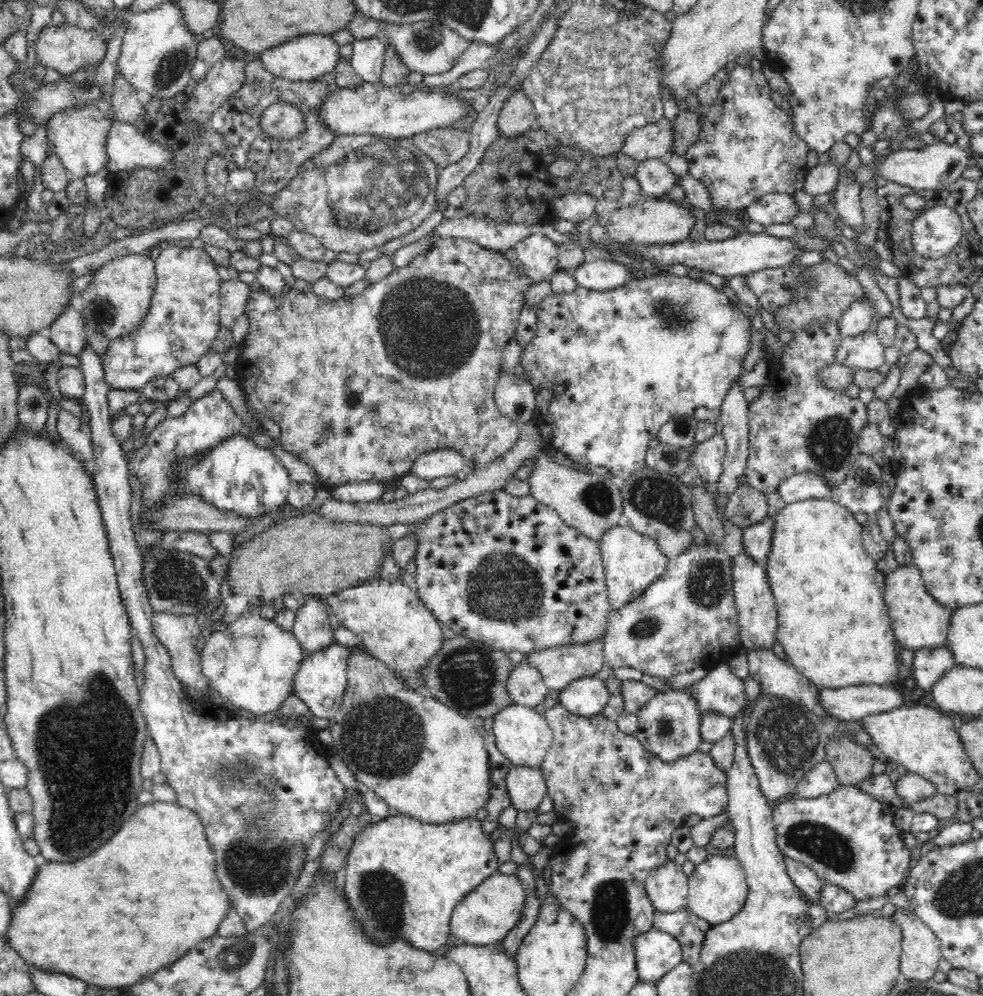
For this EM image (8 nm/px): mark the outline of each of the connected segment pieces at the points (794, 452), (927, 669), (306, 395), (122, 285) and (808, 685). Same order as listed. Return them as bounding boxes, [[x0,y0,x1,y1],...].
[[744,322,869,494],[913,646,958,691],[230,237,534,489],[80,253,156,339],[747,647,828,716]]

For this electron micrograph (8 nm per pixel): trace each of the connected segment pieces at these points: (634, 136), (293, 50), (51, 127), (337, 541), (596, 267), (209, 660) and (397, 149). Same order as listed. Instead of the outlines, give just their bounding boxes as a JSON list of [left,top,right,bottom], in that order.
[[620,119,673,163],[258,34,340,81],[47,107,113,180],[222,513,392,608],[571,260,633,290],[201,615,306,715],[271,134,437,256]]

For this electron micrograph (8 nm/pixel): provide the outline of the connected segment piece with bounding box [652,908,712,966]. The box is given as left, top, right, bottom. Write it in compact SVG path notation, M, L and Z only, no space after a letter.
M690 909L654 912L652 928L670 933L681 944L684 963L694 966L700 960L702 944L712 926Z

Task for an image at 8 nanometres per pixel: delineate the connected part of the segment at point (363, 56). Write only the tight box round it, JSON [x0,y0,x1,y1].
[349,36,385,82]

